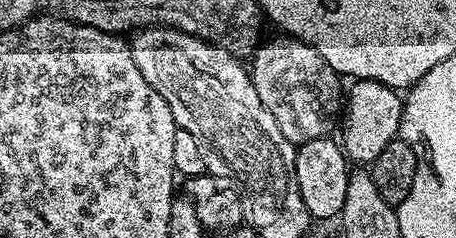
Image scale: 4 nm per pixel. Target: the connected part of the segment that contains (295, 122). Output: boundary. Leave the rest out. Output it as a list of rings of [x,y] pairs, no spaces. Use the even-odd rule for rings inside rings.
[[[277,34],[274,40],[266,39],[257,45],[251,57],[251,75],[259,102],[267,106],[275,126],[283,130],[283,138],[294,146],[312,140],[324,140],[339,120],[343,108],[342,77],[337,75],[317,51],[294,36]]]

